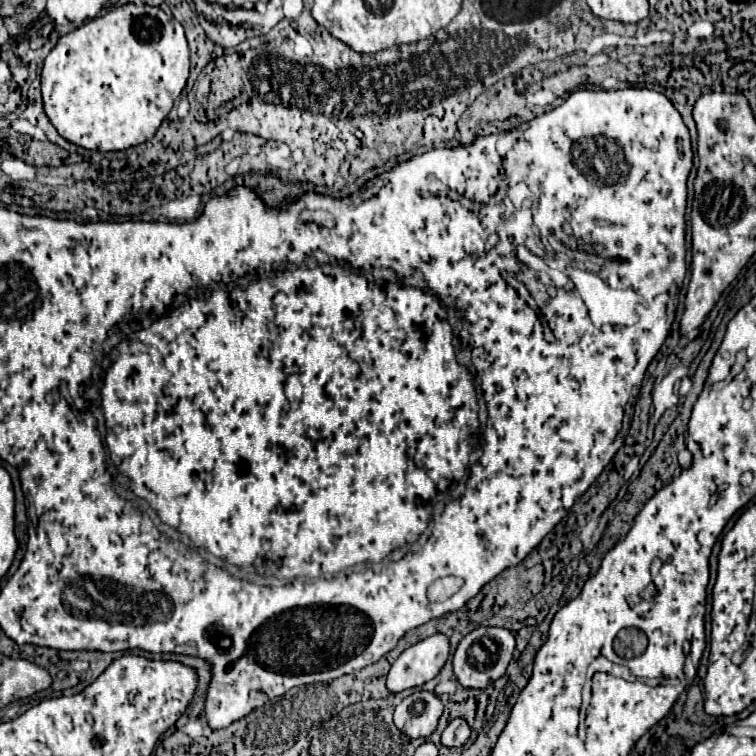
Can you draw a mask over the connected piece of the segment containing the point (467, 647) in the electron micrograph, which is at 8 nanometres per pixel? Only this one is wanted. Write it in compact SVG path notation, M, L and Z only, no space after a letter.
M478 626L476 630L472 630L470 634L466 634L456 652L454 652L454 674L458 678L458 682L464 688L486 688L490 686L494 680L498 680L504 672L506 666L512 660L512 652L514 652L514 634L506 628L494 628L494 626Z

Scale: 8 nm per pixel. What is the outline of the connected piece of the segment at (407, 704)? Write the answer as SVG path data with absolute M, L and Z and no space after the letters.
M416 690L394 710L394 724L410 738L426 738L436 730L442 716L442 700L428 690Z

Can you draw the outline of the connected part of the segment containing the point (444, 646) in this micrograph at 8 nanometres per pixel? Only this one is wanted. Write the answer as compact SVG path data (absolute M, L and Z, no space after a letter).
M432 634L410 648L406 648L388 672L386 686L390 692L402 692L406 688L422 686L432 680L444 666L450 654L450 642L446 634Z

